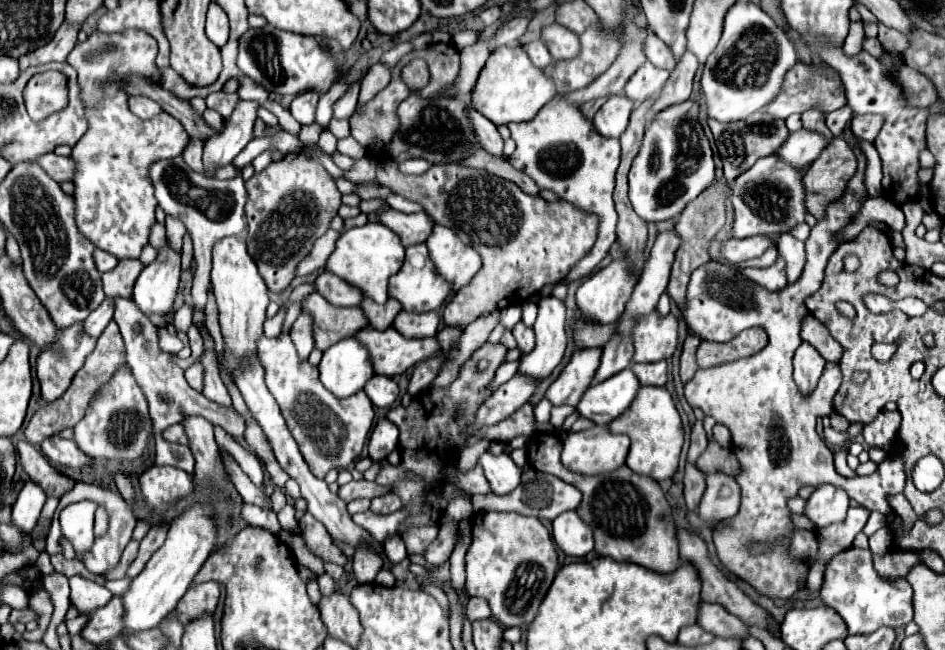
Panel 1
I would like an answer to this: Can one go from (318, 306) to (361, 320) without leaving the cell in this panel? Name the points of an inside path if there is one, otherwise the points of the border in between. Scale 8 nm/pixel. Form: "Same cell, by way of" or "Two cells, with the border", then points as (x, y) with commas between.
Same cell, by way of (340, 313)

